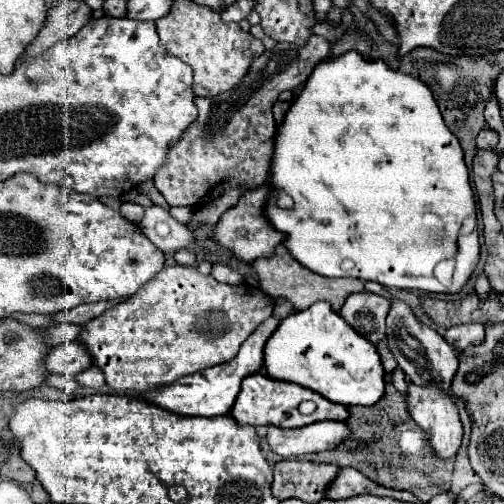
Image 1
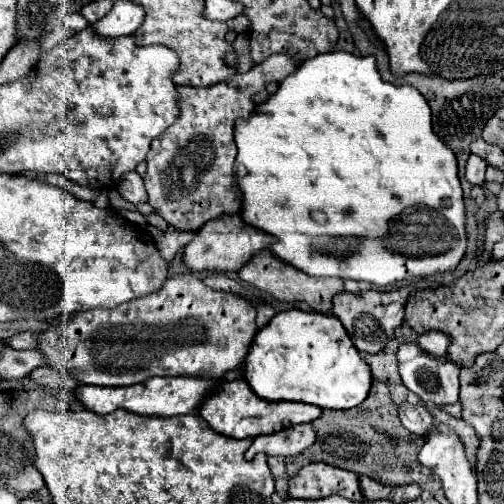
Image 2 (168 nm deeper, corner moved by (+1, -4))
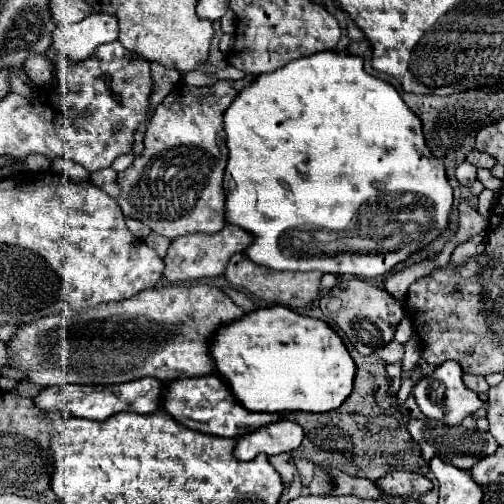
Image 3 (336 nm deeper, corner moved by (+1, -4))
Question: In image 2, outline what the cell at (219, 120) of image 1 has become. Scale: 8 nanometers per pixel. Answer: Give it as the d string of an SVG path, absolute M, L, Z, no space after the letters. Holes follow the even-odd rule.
M272 54L252 70L236 74L222 84L214 84L214 88L178 88L180 116L162 136L158 136L158 140L154 140L150 156L146 158L148 172L144 178L150 204L168 224L178 230L196 230L216 216L216 212L240 212L242 192L234 182L236 120L248 120L256 112L254 94L264 90L270 82L282 82L286 76L294 74L300 64L302 62L288 54ZM226 200L232 200L232 210L222 204Z

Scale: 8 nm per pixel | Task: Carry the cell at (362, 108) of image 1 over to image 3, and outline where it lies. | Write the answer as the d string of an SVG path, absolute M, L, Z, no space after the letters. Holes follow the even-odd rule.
M322 52L322 54L292 60L290 64L278 68L276 72L264 72L250 86L242 88L236 94L236 98L232 100L232 104L226 108L224 132L226 132L226 148L228 148L228 164L226 164L226 172L224 172L224 184L222 184L224 192L226 192L226 224L236 224L240 228L246 228L246 232L252 232L254 242L244 250L244 254L258 266L266 266L270 270L302 270L302 272L304 270L320 270L320 272L330 272L330 274L352 274L352 276L360 276L360 278L376 278L376 276L390 272L398 262L408 258L412 252L434 242L434 238L438 238L448 226L448 216L452 210L452 188L446 180L442 162L438 158L430 156L430 150L424 144L422 124L420 124L418 116L414 116L414 112L410 112L406 108L404 100L400 98L400 94L396 92L394 86L364 72L364 60L360 56L342 56L342 54L334 54L334 52ZM384 192L404 192L404 194L412 194L418 198L418 200L414 200L414 236L404 238L402 244L398 244L398 242L390 244L390 250L384 250L384 252L382 252L382 246L368 248L368 250L342 248L342 242L334 240L336 232L342 232L350 224L354 224L362 204L376 202L380 198L380 194L384 194Z

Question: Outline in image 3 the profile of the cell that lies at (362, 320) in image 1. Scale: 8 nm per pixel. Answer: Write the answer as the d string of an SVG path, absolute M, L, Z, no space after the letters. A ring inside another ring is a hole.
M358 278L340 282L326 296L322 296L320 310L324 312L326 318L330 318L334 322L334 326L338 330L344 332L348 342L364 356L386 346L394 338L394 332L396 332L400 320L406 316L404 304L400 300L392 298L384 288L374 286L366 280L358 280Z

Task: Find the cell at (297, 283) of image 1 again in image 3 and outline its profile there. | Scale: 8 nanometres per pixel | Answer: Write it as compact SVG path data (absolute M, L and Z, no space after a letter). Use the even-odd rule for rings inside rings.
M234 254L228 262L228 266L226 266L224 278L234 288L244 288L244 290L248 290L250 294L258 296L260 300L264 300L268 304L282 304L282 306L288 306L288 308L302 308L318 296L322 272L276 272L276 270L256 266L244 254Z

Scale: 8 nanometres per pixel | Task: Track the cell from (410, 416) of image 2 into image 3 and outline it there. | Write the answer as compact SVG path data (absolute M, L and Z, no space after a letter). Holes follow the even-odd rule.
M410 420L408 432L422 448L422 458L430 462L434 456L442 456L442 460L448 460L448 464L470 470L482 456L490 456L490 440L486 450L482 452L478 446L480 430L468 430L464 426L444 426L436 432L436 428L430 428L428 420ZM442 432L450 432L444 434Z

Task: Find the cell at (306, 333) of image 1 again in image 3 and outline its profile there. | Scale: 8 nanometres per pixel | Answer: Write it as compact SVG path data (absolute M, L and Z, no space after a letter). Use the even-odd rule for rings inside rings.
M270 306L258 308L242 318L224 322L210 336L208 352L214 360L218 376L230 386L240 404L250 412L328 412L338 408L352 392L356 366L340 340L340 336L322 320L300 316L290 308Z

